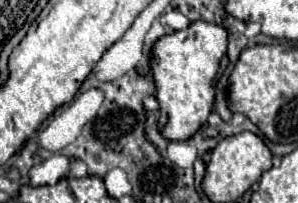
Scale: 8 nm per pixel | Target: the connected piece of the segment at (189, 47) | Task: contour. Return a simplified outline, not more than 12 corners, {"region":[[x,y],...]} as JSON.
{"region":[[195,20],[151,48],[167,140],[207,122],[229,64],[223,26]]}

